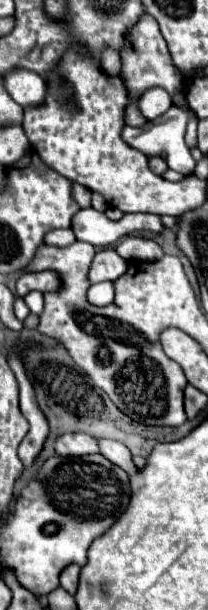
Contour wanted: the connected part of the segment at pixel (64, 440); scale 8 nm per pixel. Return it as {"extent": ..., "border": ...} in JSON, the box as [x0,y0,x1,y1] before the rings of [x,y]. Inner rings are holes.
{"extent":[54,433,98,455],"border":[[[64,433],[56,439],[54,449],[58,455],[88,455],[98,453],[98,443],[86,433]]]}

